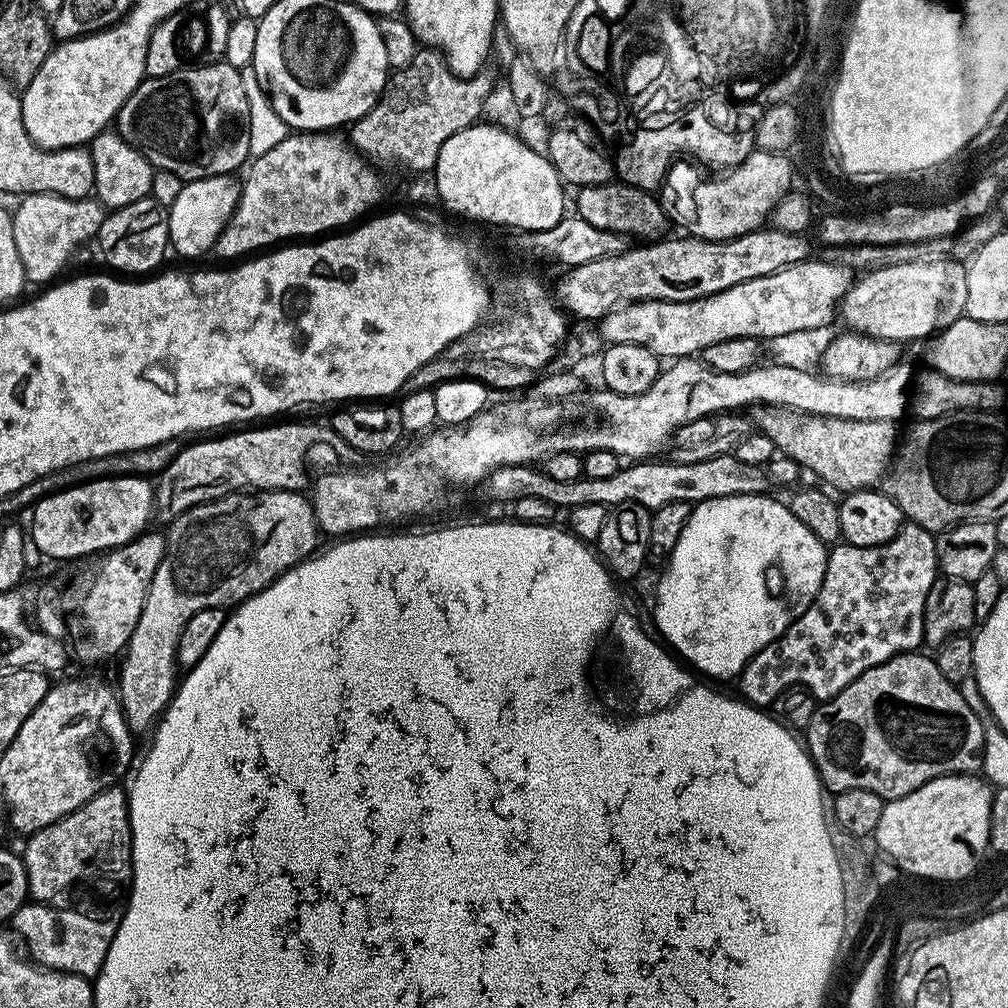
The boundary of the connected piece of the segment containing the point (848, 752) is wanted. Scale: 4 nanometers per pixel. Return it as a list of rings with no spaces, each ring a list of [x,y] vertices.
[[[917,650],[896,655],[854,678],[834,698],[817,703],[806,730],[806,751],[825,789],[833,793],[870,790],[870,794],[878,794],[887,802],[902,798],[939,776],[981,771],[985,721],[968,706],[957,685],[943,677],[935,659],[922,653]]]

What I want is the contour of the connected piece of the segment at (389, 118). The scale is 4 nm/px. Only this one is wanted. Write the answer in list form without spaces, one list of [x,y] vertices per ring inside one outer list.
[[[427,46],[421,47],[410,63],[395,69],[389,75],[384,93],[378,98],[378,102],[361,120],[351,125],[352,147],[381,169],[409,168],[412,174],[435,169],[438,150],[442,150],[442,142],[446,142],[446,138],[450,138],[453,134],[458,134],[458,130],[468,128],[481,119],[480,111],[483,110],[484,103],[492,92],[492,76],[489,72],[483,70],[467,78],[456,76],[441,52]]]

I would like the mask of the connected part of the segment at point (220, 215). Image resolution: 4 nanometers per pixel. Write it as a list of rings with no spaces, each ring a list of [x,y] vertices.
[[[232,174],[187,181],[182,194],[174,198],[172,207],[168,209],[168,242],[171,251],[176,251],[180,256],[211,253],[224,229],[224,223],[232,217],[236,203],[240,201],[240,185],[241,181]]]

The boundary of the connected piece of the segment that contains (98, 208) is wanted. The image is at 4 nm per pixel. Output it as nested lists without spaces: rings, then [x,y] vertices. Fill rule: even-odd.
[[[31,192],[19,202],[21,204],[12,212],[14,242],[22,258],[25,277],[39,286],[59,277],[56,275],[67,266],[68,259],[75,254],[79,244],[87,240],[95,241],[99,237],[106,215],[104,205],[95,198],[71,200],[49,192]]]

